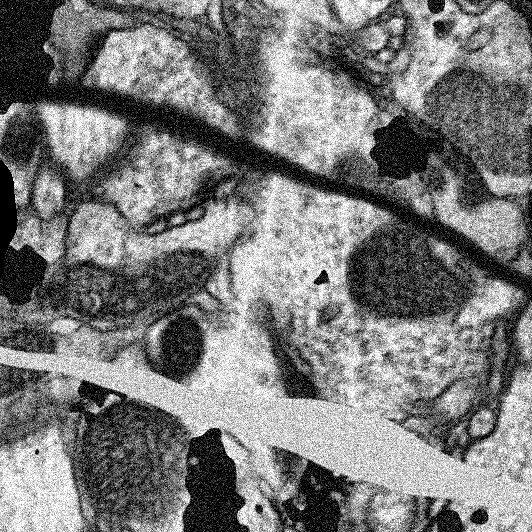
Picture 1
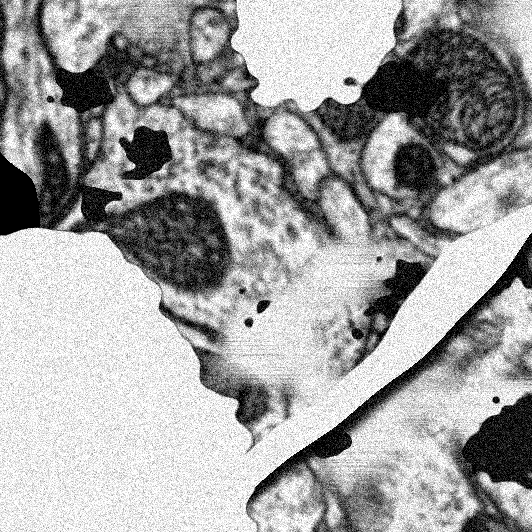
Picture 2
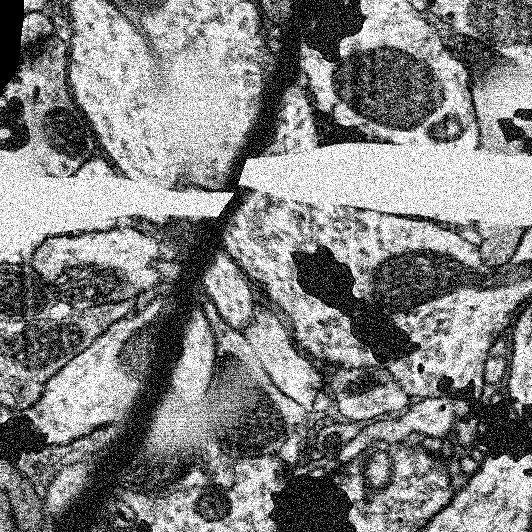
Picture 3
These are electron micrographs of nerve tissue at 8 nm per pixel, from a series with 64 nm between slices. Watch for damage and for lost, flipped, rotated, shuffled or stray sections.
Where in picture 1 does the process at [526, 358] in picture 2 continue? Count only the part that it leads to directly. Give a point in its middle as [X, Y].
[47, 194]

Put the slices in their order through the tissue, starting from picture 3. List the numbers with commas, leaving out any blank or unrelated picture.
3, 2, 1

